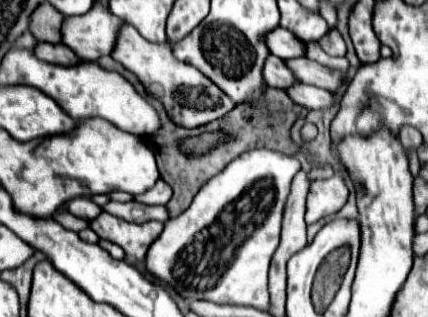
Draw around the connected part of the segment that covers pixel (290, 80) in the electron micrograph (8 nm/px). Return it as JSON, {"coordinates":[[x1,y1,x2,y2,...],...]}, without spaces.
{"coordinates":[[270,55,264,63,264,71,262,71,266,83,270,87,278,87,278,89,288,89,290,85,294,85,296,77,292,75,292,71,288,69,286,61,278,59,276,55]]}

